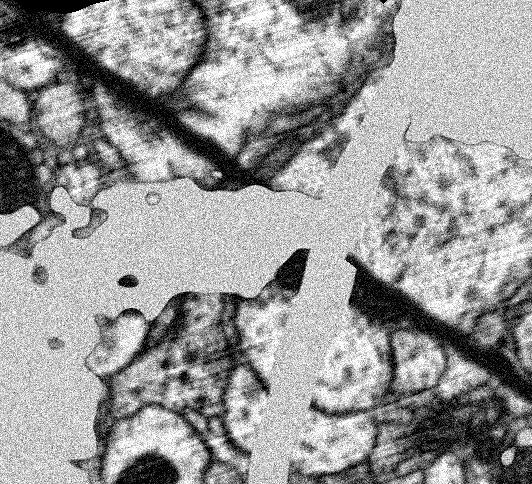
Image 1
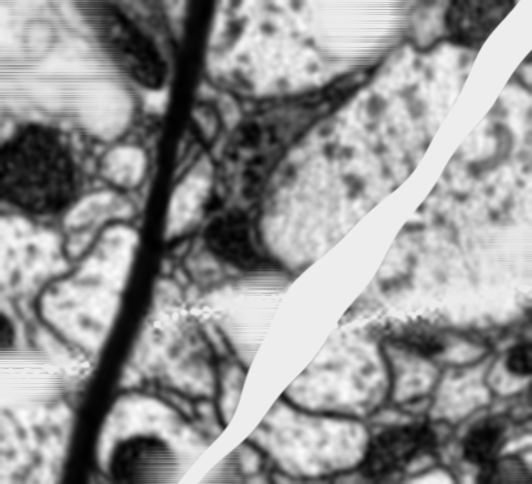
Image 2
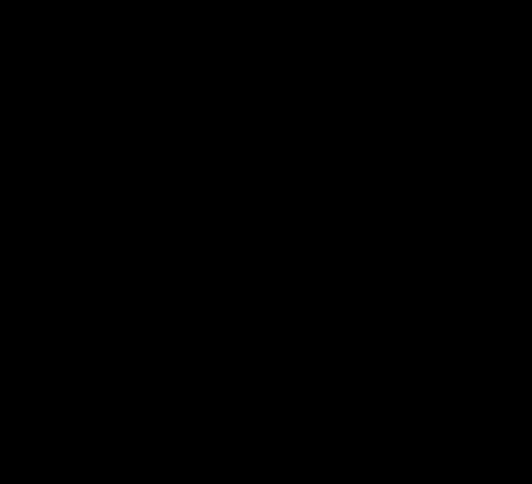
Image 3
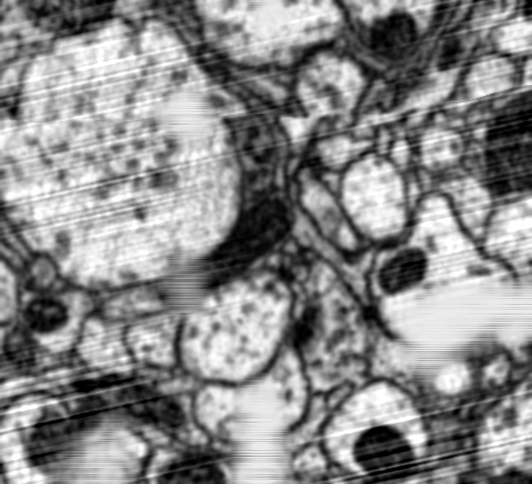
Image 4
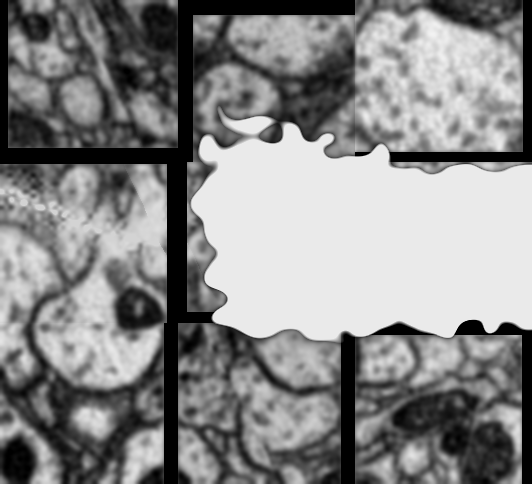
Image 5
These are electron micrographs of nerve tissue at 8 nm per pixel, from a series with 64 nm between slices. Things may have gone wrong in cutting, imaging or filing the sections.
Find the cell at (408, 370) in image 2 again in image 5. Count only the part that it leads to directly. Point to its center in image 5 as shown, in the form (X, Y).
(384, 358)

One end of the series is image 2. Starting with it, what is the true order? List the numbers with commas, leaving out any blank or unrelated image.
2, 4, 1, 5

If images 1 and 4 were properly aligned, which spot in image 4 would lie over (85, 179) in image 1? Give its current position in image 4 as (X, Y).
(436, 143)

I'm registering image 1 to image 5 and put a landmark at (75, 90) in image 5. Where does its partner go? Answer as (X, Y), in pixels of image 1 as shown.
(52, 100)

